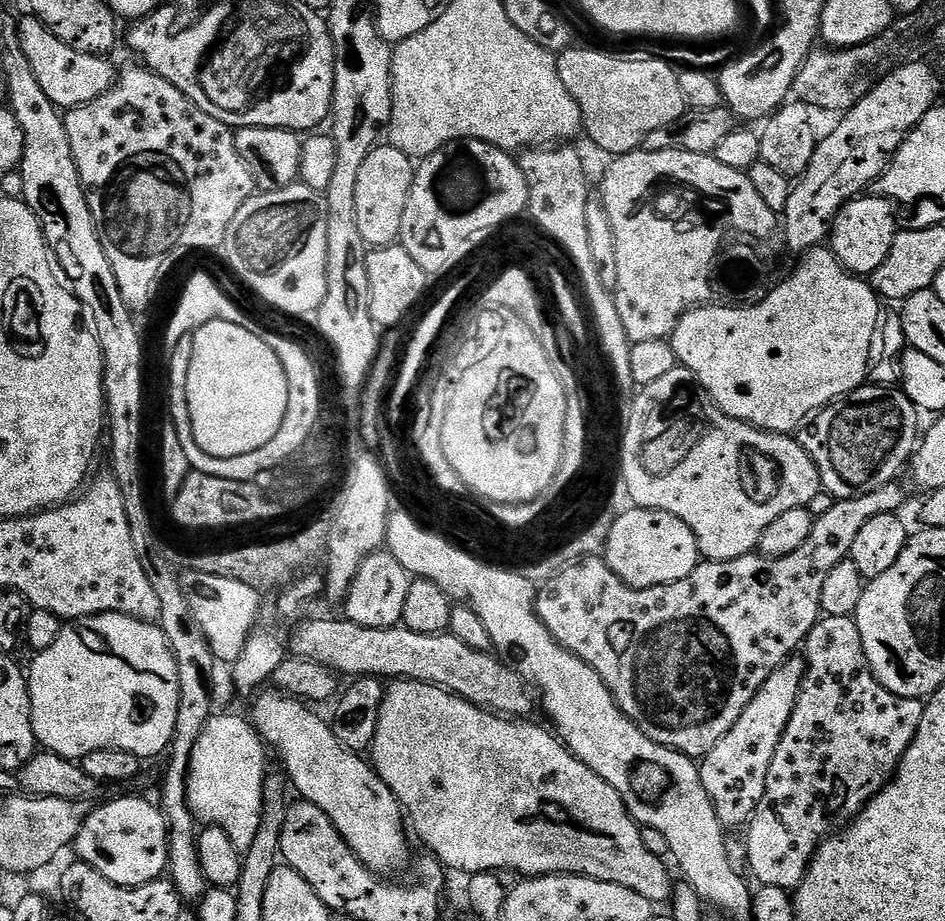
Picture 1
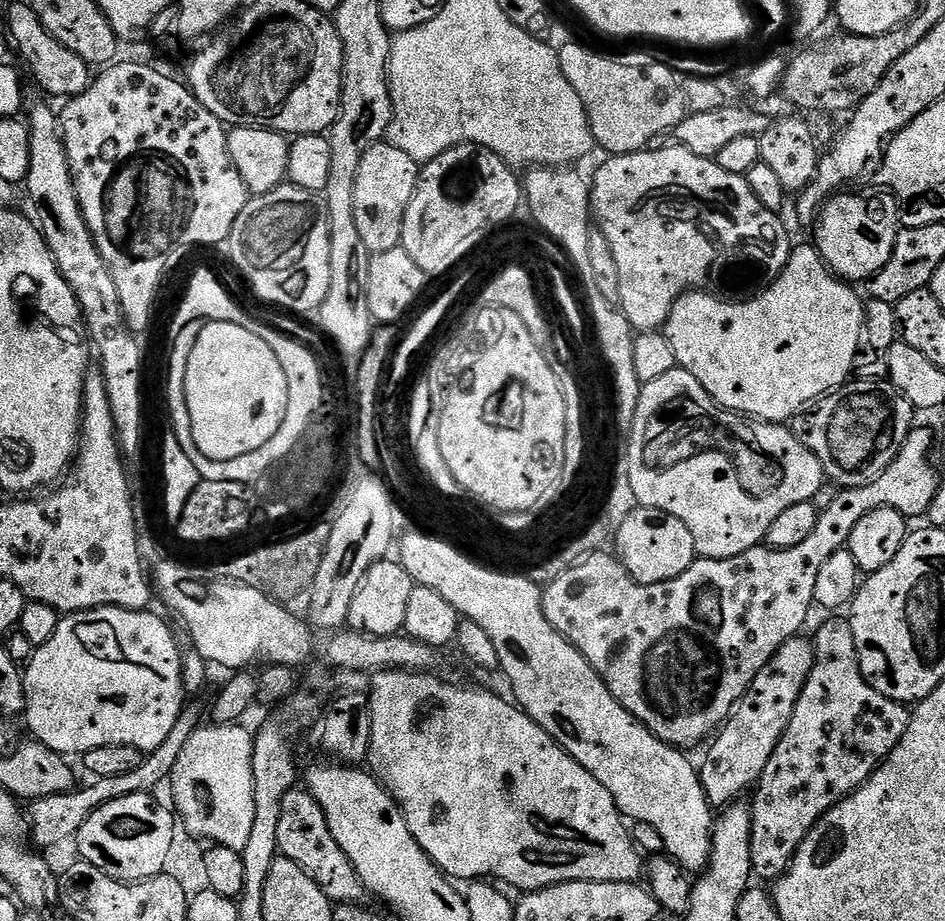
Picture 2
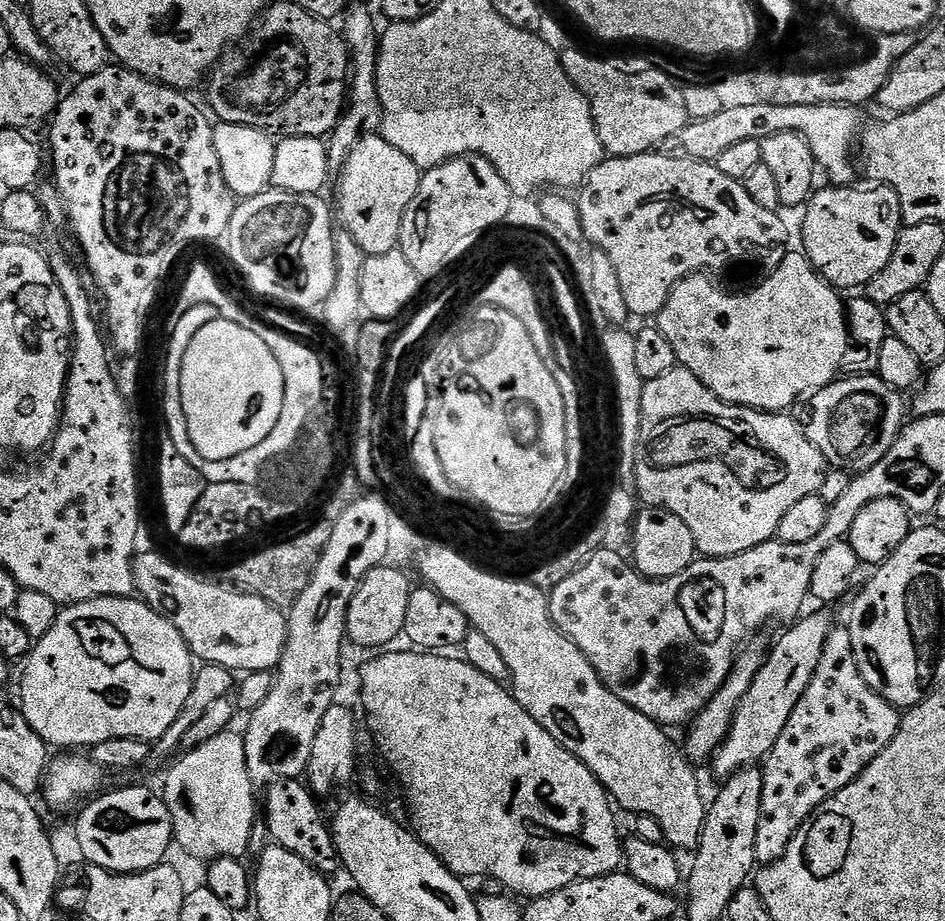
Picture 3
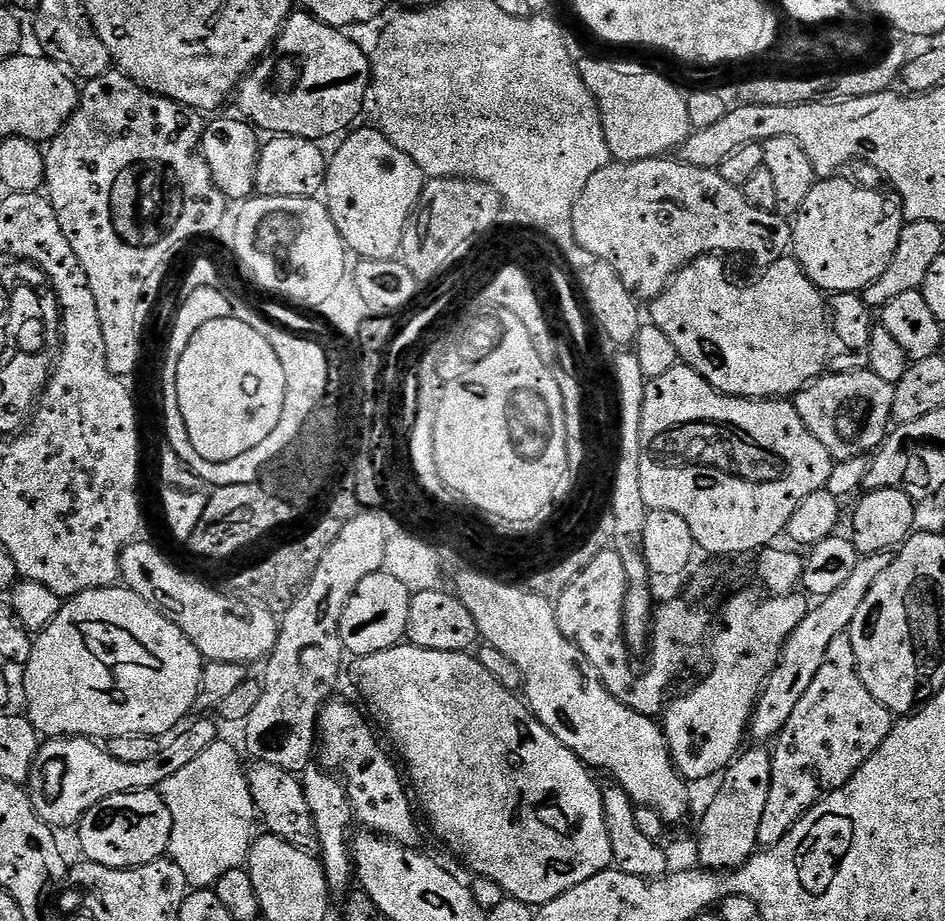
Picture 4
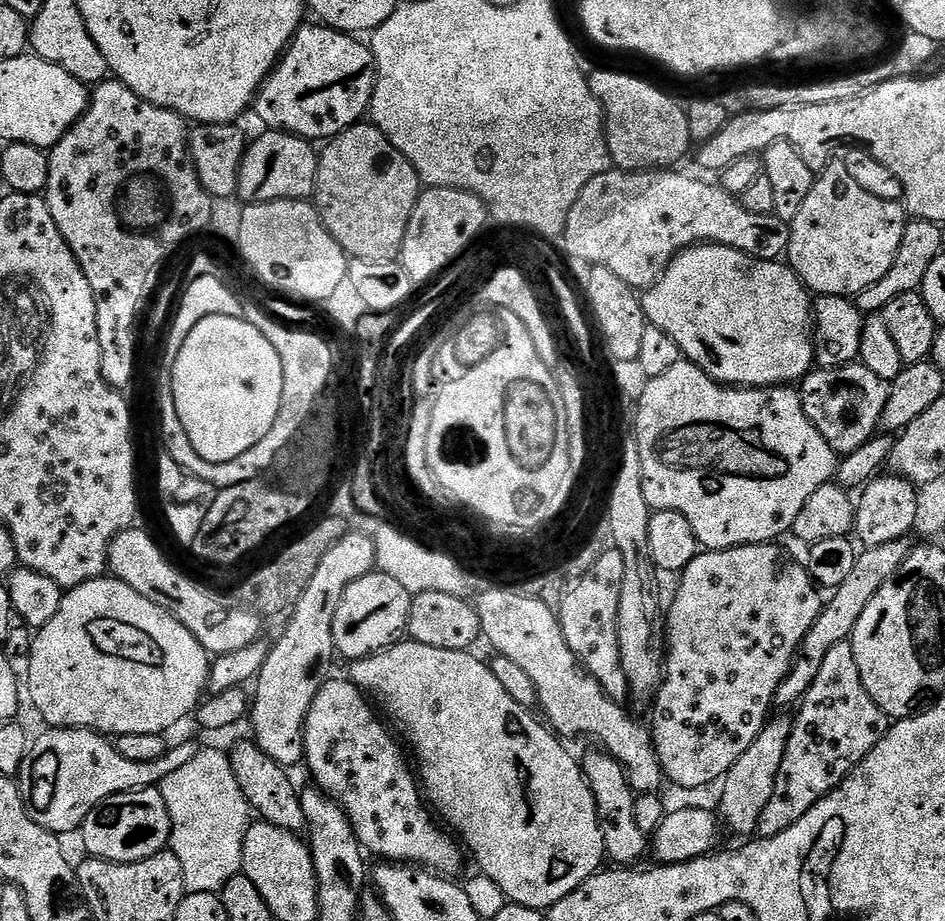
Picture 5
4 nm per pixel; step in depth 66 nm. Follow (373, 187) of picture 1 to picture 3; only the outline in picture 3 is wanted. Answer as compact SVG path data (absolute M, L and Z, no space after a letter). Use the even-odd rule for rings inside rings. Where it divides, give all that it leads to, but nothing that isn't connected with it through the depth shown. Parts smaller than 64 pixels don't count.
M363 136L349 154L344 167L339 171L340 193L335 207L343 231L350 233L365 256L377 256L397 251L402 230L402 218L418 194L422 170L398 146L390 146L383 136Z

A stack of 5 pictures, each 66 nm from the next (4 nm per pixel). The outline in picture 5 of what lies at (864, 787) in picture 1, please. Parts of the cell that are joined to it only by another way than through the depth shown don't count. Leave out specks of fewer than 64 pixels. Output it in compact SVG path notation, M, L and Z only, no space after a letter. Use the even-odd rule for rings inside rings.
M851 639L838 642L838 646L832 647L826 653L826 658L822 658L822 670L818 670L818 678L814 678L795 712L790 738L782 754L782 766L778 766L778 778L774 778L774 794L770 794L770 802L766 802L762 818L758 818L756 832L761 837L777 836L782 834L782 830L790 830L798 818L805 816L823 796L829 796L863 762L866 754L870 754L870 750L882 742L890 727L890 717L876 705L874 698L870 698L862 682Z

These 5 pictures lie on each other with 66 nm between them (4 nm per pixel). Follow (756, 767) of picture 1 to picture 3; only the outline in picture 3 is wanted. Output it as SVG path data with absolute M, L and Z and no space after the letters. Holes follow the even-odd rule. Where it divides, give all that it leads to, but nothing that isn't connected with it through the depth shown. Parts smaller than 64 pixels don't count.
M824 612L808 615L801 615L795 623L785 627L781 631L784 633L777 638L776 645L770 650L767 649L753 684L740 700L726 739L711 759L712 772L718 781L724 782L742 769L767 760L774 750L774 742L782 738L782 730L786 730L786 722L790 722L794 706L802 702L802 694L806 694L814 678L814 670L818 670L822 646L826 646L826 638L834 627L834 621Z

